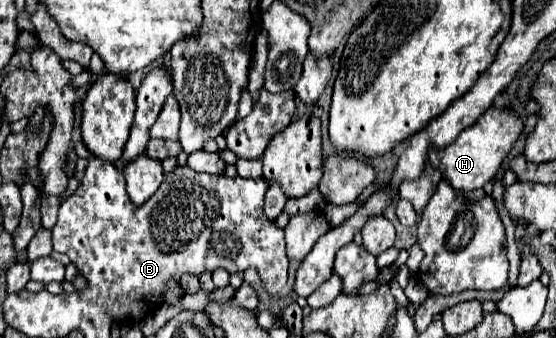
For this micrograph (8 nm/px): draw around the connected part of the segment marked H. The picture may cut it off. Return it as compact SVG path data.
M489 109L479 117L479 121L473 127L461 131L455 143L447 145L443 151L435 153L431 151L429 163L431 167L443 173L443 179L447 179L455 191L465 191L465 193L475 191L497 175L509 149L515 145L521 129L523 123L509 109Z

